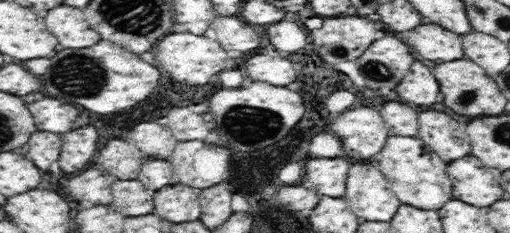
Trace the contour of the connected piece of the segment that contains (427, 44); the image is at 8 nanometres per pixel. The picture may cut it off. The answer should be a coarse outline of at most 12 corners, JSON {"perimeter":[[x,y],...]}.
{"perimeter":[[437,23],[392,34],[426,62],[464,57],[462,35]]}

